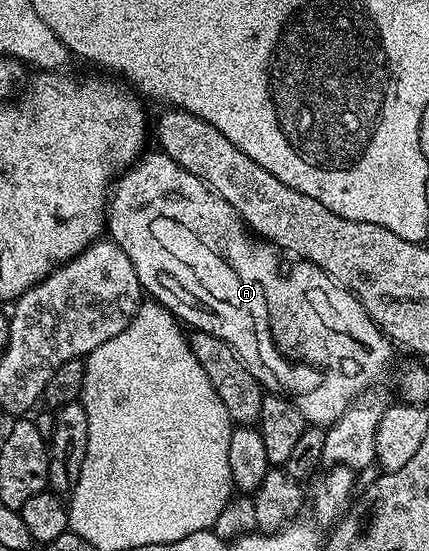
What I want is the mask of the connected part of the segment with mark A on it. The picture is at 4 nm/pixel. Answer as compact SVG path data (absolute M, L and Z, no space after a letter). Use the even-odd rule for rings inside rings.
M162 151L155 152L145 152L135 164L123 170L115 178L106 206L107 236L115 241L118 247L122 247L130 263L134 263L134 275L138 275L141 290L147 296L149 293L152 296L149 298L155 304L163 305L185 326L193 325L191 327L193 330L213 333L218 339L227 343L244 360L244 366L256 376L261 386L269 394L286 397L292 401L294 407L302 411L304 420L309 426L327 427L334 424L355 403L357 397L367 394L375 386L372 384L379 379L380 372L387 367L388 360L392 357L393 342L389 341L388 336L377 327L374 319L370 319L366 307L362 307L360 300L343 285L339 285L330 275L326 275L326 271L322 271L309 261L289 259L275 245L263 239L257 239L236 214L234 207L230 207L230 203L222 199L222 195L218 195L204 181L199 181L194 175L190 175L190 171L174 163L174 159L170 159Z

